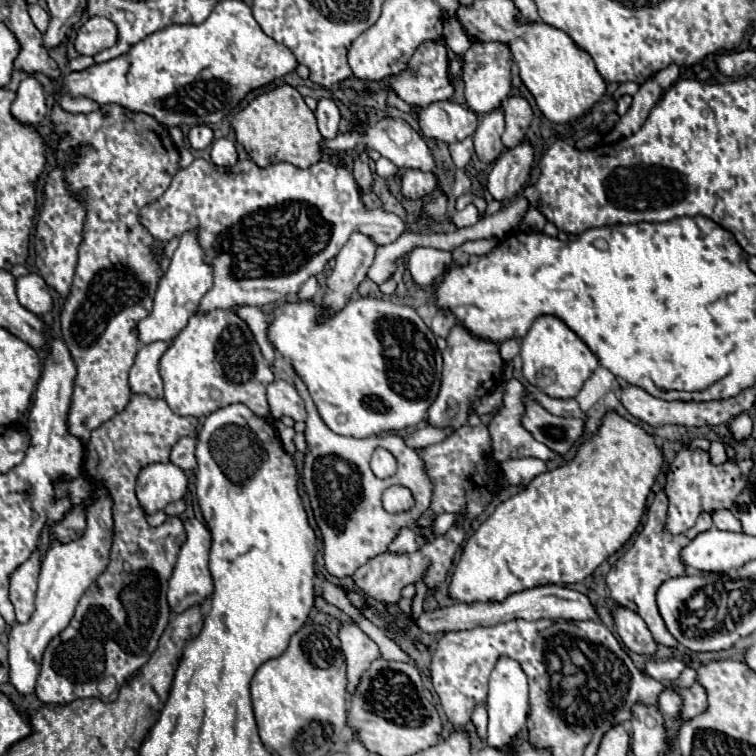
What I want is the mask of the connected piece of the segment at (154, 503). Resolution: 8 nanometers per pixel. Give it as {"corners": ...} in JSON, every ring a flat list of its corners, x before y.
{"corners":[[149,464,137,476,137,498,147,514,163,510,187,492,187,476,175,464]]}

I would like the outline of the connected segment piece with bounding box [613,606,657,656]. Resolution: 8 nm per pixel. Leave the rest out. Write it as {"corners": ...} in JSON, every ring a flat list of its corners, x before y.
{"corners":[[613,606,613,618,619,636,629,650,637,654,649,654,649,656,657,652,657,642,653,640,645,622,637,618,637,614,633,614,631,610,621,610,621,606]]}

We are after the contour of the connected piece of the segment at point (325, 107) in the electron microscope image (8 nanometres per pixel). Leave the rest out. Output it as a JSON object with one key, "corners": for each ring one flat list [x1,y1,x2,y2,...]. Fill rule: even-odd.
{"corners":[[321,98,319,106,315,110,315,118,317,118,321,136,327,140,333,140,339,132,339,120,341,120,341,114,339,114,335,102,329,98]]}

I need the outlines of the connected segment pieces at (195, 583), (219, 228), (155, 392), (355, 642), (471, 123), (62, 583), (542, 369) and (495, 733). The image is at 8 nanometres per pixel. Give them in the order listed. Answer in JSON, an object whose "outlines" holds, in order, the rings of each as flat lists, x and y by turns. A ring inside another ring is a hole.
{"outlines":[[[191,518,185,520,185,532,187,532,187,540,179,550,179,558,173,570,173,576,169,580,169,592,167,592,167,600,173,612,183,612,193,604,201,604,211,592,213,592,213,578,209,572,209,548,211,548,211,534,205,528,205,524,201,524,199,520]],[[195,158,189,168,183,168,173,176,163,196,139,210,139,222,153,238,153,254,157,262,163,260,163,250,169,240,185,232,193,232,197,236,205,262,213,268,213,288,201,298,199,310,231,310,239,306,265,306,285,300,295,296,309,276,319,274,323,266,339,254,353,230,369,234,369,238,377,244,391,244,407,228,399,216,383,208,367,210,353,174,347,168,325,160,315,162,309,168,297,168,289,162,259,168,253,160,239,160,233,168,223,168,203,158]],[[153,342,141,346,133,368,129,370,131,394,147,394,149,398,163,398,163,382,159,376,159,358,169,342]],[[343,624,339,630,341,650,347,662,347,692,355,690,363,672,367,672,369,664,379,658,377,644,355,624]],[[453,100,433,102,429,106,411,106,411,110,417,114,423,136,447,144,471,136,477,128,477,114]],[[79,476,77,480,71,480,71,482,57,482,55,490,57,490,57,496,69,496,73,506,87,500,93,492,97,496,97,502,87,508,87,530,79,540,61,544,55,538,51,538,51,546,41,564,41,576,39,576,33,616,25,624,13,624,9,630,9,684,19,694,31,694,35,690,35,680,41,670,41,656,45,652,45,646,49,644,53,636,57,636,71,622,79,598,95,582,101,570,105,570,107,560,109,560,109,546,113,538,111,536,111,530,113,530,111,506,113,504,103,486,93,490,89,480,85,476]],[[539,316,521,340,523,376,553,398,575,398,583,382,599,366,597,356,583,344,583,340,557,316]],[[499,658,497,666,489,678,489,698,487,698,487,712,489,712,489,730,487,730,487,744,491,748,511,748,513,740,525,728,529,702,527,702,527,676,513,662,511,658]]]}

